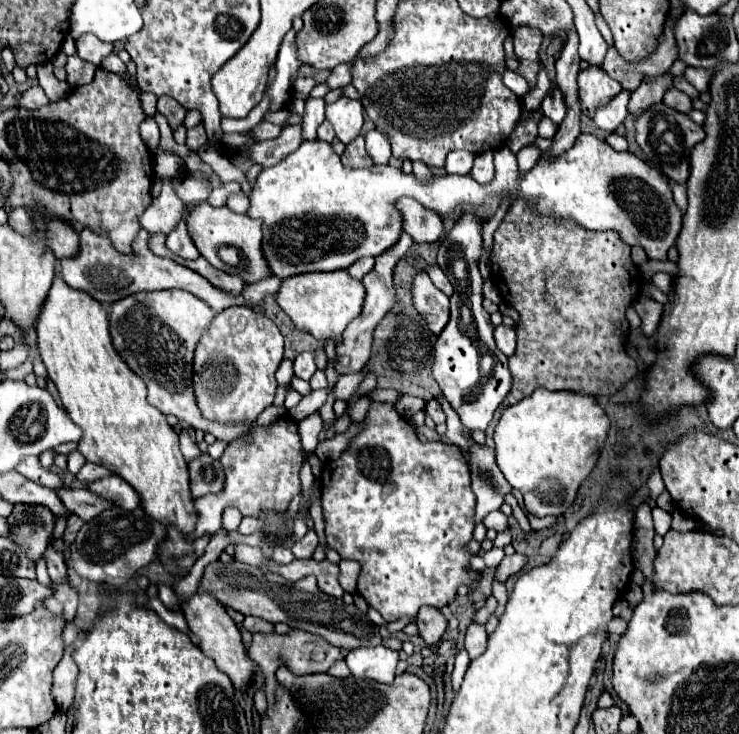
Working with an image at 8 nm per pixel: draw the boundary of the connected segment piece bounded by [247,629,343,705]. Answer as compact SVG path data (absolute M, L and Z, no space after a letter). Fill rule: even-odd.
M293 629L289 635L279 635L279 633L261 635L261 633L255 633L253 643L247 649L247 653L259 665L259 669L265 673L264 690L269 705L273 705L275 702L274 691L278 685L275 671L281 663L285 663L297 675L307 675L307 673L325 673L331 667L331 663L343 659L337 647L331 647L325 639L319 639L317 635L305 633L305 631L299 631L299 629Z

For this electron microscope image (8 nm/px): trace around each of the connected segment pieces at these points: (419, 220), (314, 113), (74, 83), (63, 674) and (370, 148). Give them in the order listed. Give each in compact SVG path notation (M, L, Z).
M411 197L395 201L395 209L401 213L403 231L413 237L415 243L435 243L443 235L443 223L439 215Z
M309 97L305 101L305 113L303 113L303 139L305 141L315 141L317 139L317 127L325 119L325 103L323 99L313 99Z
M77 55L69 57L69 59L67 59L67 65L65 65L69 87L79 87L79 85L91 83L91 79L93 79L93 75L95 75L95 69L97 69L95 65L85 63L85 61L79 59Z
M67 645L65 647L65 655L63 659L59 661L53 677L53 695L55 695L55 701L59 705L61 711L67 711L73 703L73 693L75 693L75 681L77 681L77 665L73 661L73 651L75 651L75 645Z
M369 131L367 137L365 137L365 143L367 143L367 155L371 157L373 165L379 167L379 165L387 165L389 157L391 157L391 147L387 143L387 137L379 131Z

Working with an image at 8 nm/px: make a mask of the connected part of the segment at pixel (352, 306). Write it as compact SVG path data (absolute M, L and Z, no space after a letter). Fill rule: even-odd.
M347 271L331 273L303 273L285 279L277 291L279 307L291 317L293 325L299 331L313 335L315 339L335 339L341 341L341 333L349 321L353 321L365 299L365 287L361 281L347 275Z

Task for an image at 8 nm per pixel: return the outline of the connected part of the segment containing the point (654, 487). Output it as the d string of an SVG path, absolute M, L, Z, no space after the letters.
M657 468L651 474L647 481L647 486L649 488L649 496L656 500L657 497L664 491L665 485L660 473L660 470Z

